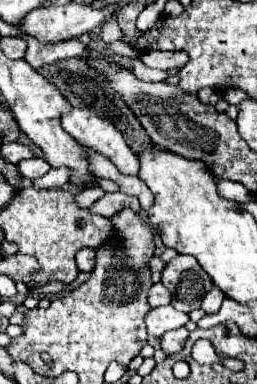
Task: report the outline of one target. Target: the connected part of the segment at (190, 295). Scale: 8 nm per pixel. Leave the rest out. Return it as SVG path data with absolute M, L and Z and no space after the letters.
M176 256L162 270L162 284L172 294L172 306L182 312L200 308L204 294L214 288L194 256Z

